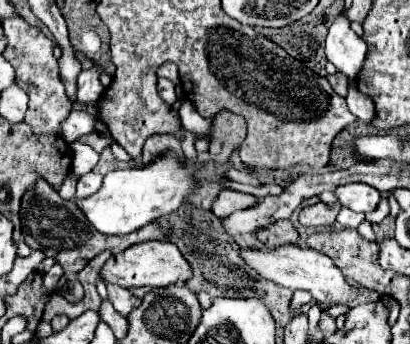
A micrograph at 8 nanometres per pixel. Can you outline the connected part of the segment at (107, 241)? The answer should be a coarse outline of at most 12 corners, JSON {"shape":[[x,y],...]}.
{"shape":[[43,177],[21,199],[31,249],[79,273],[103,251],[121,253],[165,229],[111,237]]}

